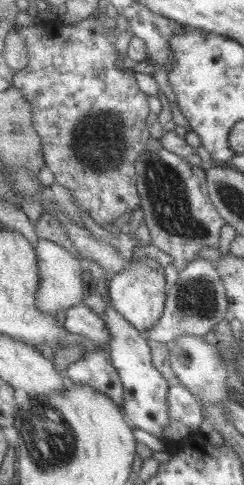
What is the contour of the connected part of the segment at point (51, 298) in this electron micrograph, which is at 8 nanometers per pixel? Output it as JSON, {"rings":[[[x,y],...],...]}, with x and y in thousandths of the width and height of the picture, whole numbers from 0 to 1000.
{"rings":[[[164,493],[148,513],[172,563],[168,592],[156,598],[156,637],[180,645],[225,647],[336,627],[348,614],[344,600],[352,600],[344,571],[336,571],[336,557],[352,551],[348,538],[328,538],[320,530],[279,522],[262,509],[197,493]]]}

